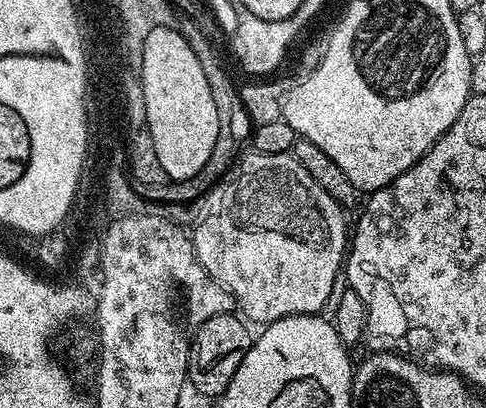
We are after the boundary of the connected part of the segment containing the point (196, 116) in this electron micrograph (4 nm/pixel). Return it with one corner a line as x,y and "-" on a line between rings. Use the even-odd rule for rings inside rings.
156,26
146,37
142,47
142,87
143,97
146,99
146,110
149,113
150,125
153,127
154,140
157,151
165,169
183,181
190,181
193,171
202,161
211,158
214,150
218,130
221,128
220,119
216,111
216,104
211,99
211,87
207,87
207,75
203,75
203,67
191,51
191,43
183,39
180,28

